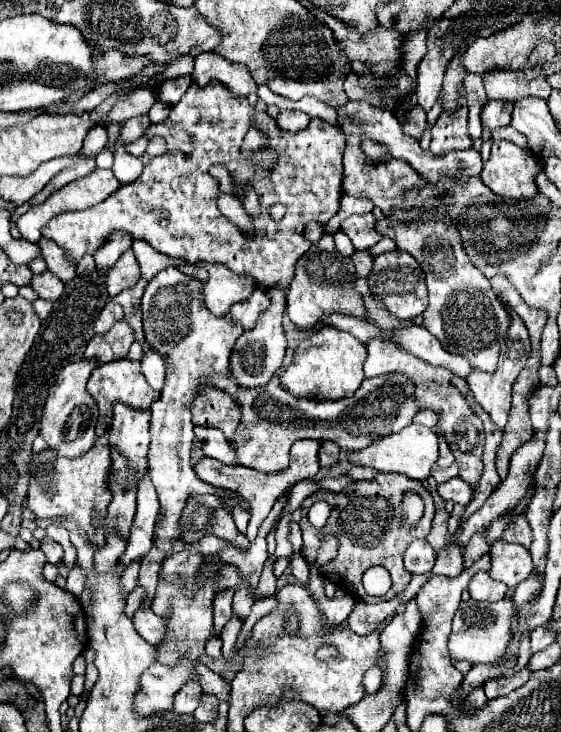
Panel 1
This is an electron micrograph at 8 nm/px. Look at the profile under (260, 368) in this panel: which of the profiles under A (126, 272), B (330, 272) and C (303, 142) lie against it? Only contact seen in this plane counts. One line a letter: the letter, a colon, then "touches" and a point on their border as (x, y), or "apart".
A: apart
B: touches (285, 302)
C: touches (268, 306)

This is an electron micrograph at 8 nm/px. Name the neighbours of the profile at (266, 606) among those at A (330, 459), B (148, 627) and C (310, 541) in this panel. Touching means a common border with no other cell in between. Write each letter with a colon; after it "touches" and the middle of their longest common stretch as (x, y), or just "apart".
A: apart
B: apart
C: apart

